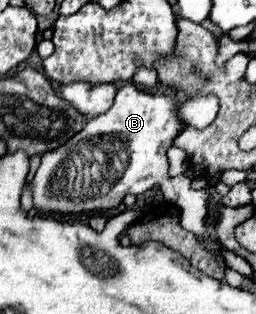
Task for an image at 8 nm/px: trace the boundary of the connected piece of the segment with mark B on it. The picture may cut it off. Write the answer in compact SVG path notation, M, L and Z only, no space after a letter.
M127 83L119 89L113 109L87 121L85 129L77 137L69 139L61 149L45 153L33 179L33 201L41 213L81 213L81 211L103 211L117 207L127 193L141 195L151 187L161 187L167 201L175 201L181 211L183 229L205 237L207 217L207 191L193 191L187 177L167 177L165 165L167 149L173 139L187 127L179 117L181 97L173 95L151 95L137 89L135 83Z

